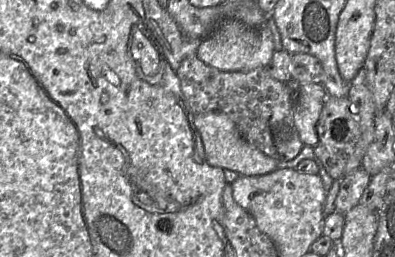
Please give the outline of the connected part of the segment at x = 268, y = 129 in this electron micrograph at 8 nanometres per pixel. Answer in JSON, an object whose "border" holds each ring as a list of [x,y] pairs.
{"border":[[[194,55],[182,61],[176,74],[194,114],[226,114],[249,144],[273,159],[289,161],[300,153],[304,144],[293,118],[293,93],[286,83],[274,79],[265,68],[248,72],[221,71]]]}

